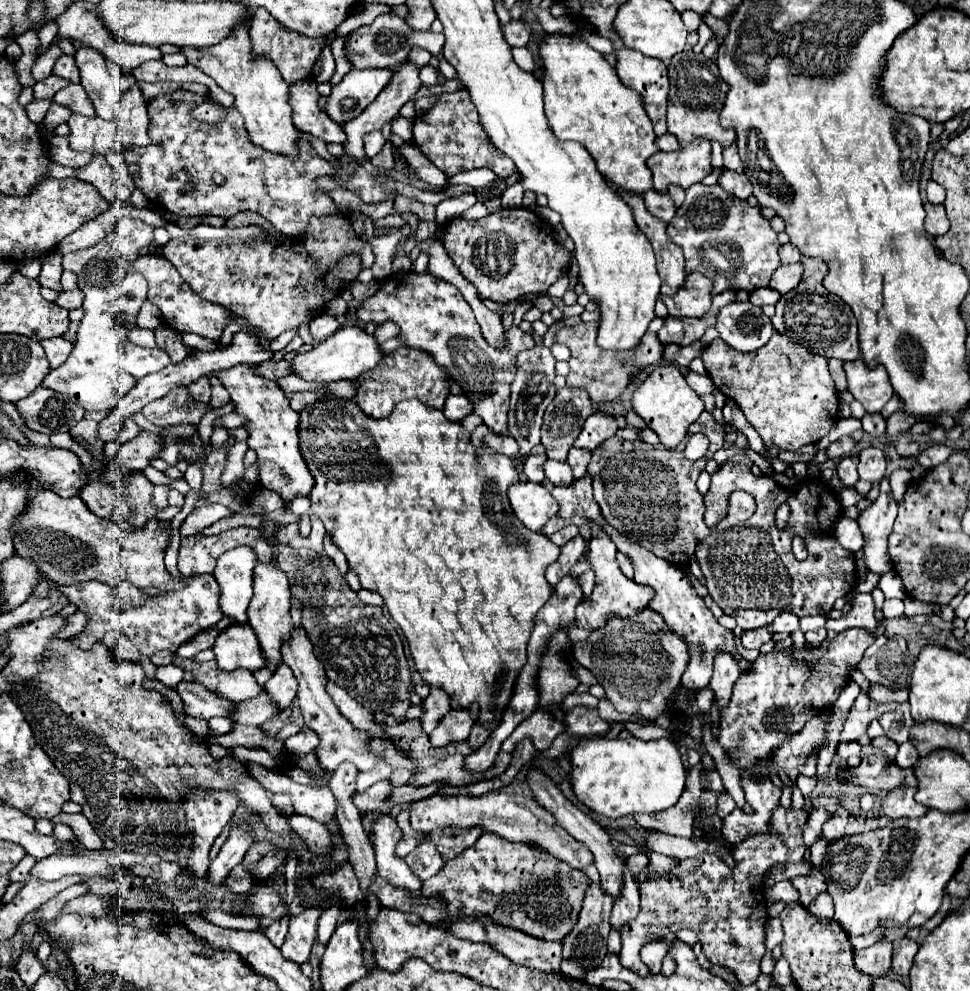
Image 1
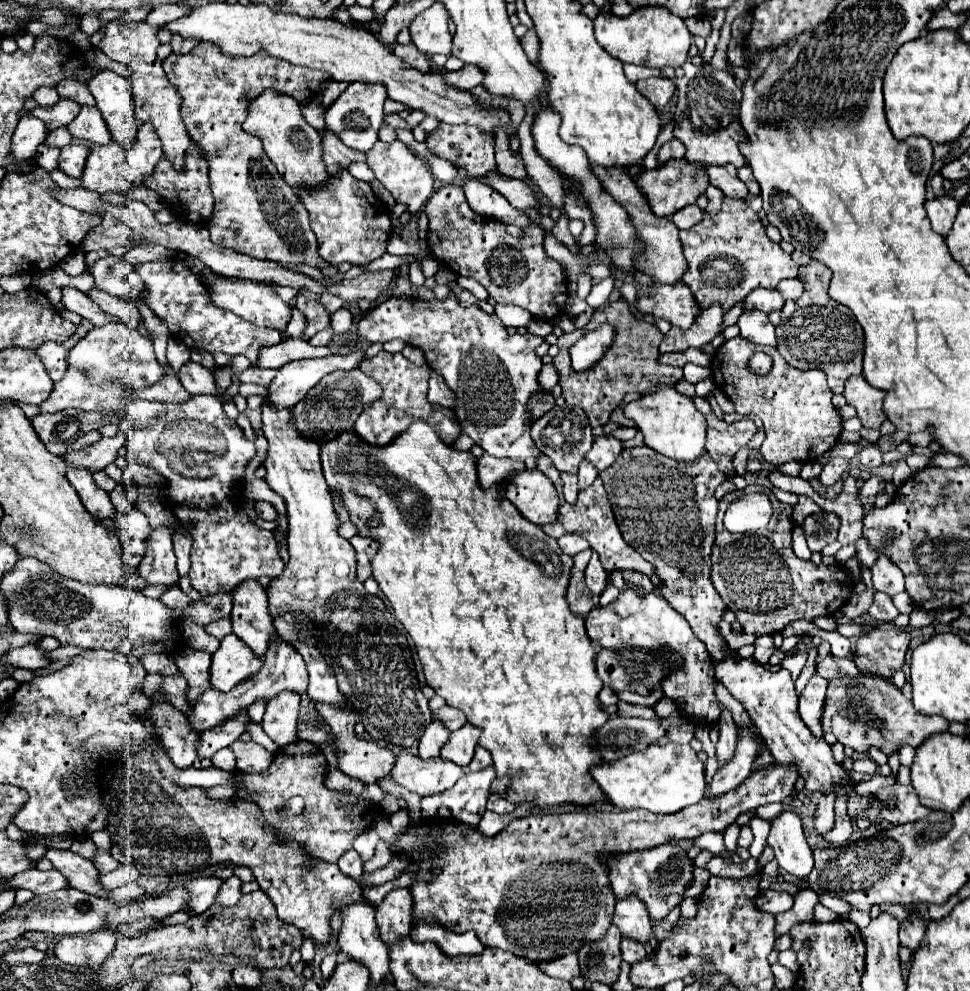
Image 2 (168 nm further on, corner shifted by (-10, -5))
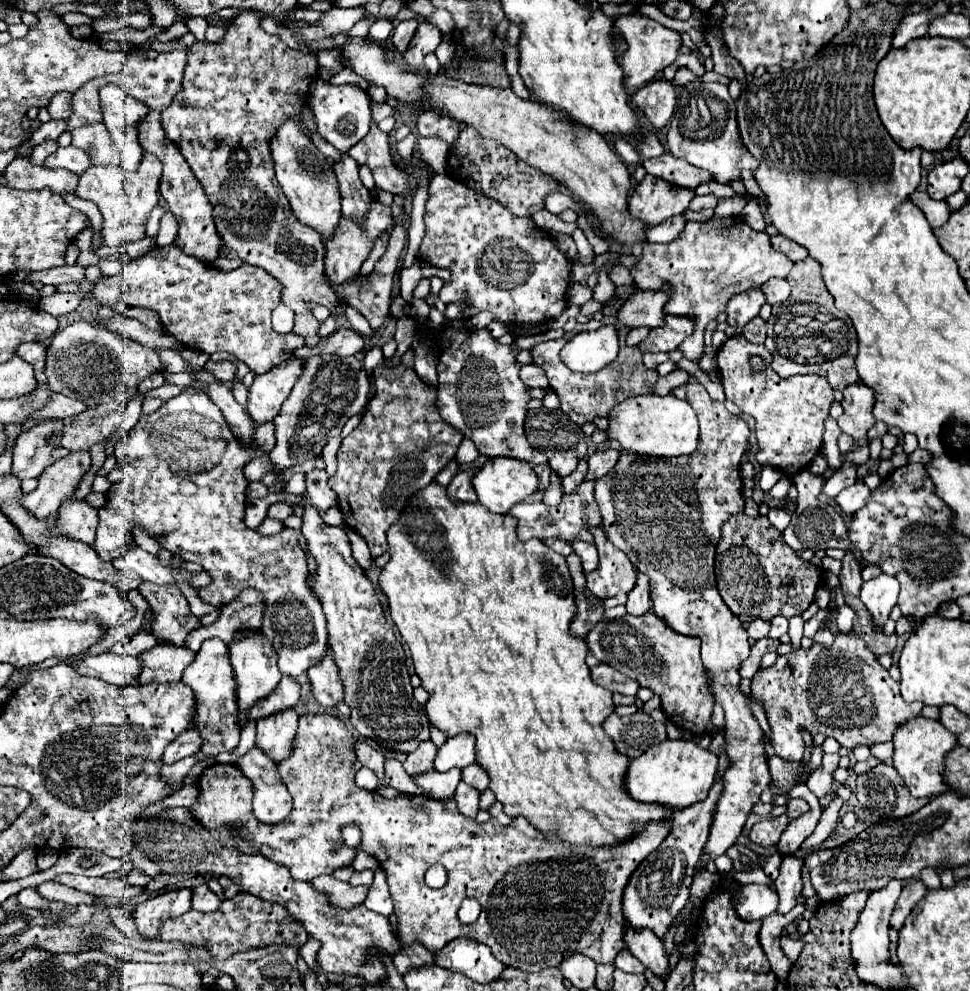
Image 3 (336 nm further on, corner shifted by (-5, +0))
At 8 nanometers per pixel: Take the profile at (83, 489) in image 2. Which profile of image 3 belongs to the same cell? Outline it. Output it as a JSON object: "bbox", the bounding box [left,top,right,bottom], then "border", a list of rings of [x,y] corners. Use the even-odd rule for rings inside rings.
{"bbox":[61,494,97,544],"border":[[[73,494],[65,498],[65,502],[61,504],[61,532],[65,532],[65,536],[93,544],[97,524],[97,508],[93,508],[85,500],[77,500]]]}

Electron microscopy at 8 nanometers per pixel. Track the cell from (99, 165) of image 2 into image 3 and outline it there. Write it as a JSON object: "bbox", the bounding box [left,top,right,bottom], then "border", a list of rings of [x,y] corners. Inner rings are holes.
{"bbox":[77,152,161,246],"border":[[[145,152],[139,168],[135,172],[125,172],[121,166],[109,164],[91,164],[81,176],[77,186],[77,196],[91,200],[99,206],[103,214],[103,244],[105,246],[123,246],[125,242],[139,240],[145,236],[145,222],[159,198],[159,176],[161,162],[153,154]]]}

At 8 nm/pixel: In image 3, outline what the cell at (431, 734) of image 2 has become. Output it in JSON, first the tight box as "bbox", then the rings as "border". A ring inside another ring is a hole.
{"bbox":[403,740,437,774],"border":[[[425,740],[417,746],[417,750],[413,754],[407,756],[407,760],[403,762],[407,774],[419,774],[419,772],[425,772],[429,768],[433,768],[433,760],[435,760],[435,754],[437,754],[437,746],[431,742],[431,740]]]}

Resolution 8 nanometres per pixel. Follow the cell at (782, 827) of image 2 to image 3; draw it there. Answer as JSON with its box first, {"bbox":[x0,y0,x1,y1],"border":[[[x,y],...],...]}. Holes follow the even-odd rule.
{"bbox":[775,854,803,912],"border":[[[783,854],[781,862],[781,872],[779,878],[775,880],[775,890],[779,894],[779,912],[789,912],[797,900],[795,896],[801,892],[801,868],[803,868],[803,858],[797,854]]]}

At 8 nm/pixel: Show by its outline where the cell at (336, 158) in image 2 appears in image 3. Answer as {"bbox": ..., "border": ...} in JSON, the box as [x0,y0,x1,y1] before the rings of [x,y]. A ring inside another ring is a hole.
{"bbox":[333,152,371,220],"border":[[[341,152],[341,160],[333,164],[333,172],[337,176],[339,192],[341,192],[343,216],[351,220],[361,220],[371,200],[371,192],[361,184],[357,170],[359,164],[347,152]]]}

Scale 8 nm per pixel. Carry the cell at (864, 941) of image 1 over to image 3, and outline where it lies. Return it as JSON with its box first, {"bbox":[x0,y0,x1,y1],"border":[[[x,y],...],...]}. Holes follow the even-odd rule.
{"bbox":[891,880,925,930],"border":[[[913,880],[913,884],[905,884],[903,892],[897,900],[895,912],[891,916],[891,928],[899,930],[905,924],[905,918],[911,914],[911,910],[915,908],[915,904],[925,896],[925,886],[921,880]]]}

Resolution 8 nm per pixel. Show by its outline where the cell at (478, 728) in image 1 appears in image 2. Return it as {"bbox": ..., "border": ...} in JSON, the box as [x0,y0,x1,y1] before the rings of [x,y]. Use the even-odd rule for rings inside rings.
{"bbox":[468,747,492,771],"border":[[[476,747],[476,755],[474,755],[472,763],[468,765],[468,771],[480,771],[480,769],[486,769],[486,767],[492,767],[490,753],[484,747]]]}

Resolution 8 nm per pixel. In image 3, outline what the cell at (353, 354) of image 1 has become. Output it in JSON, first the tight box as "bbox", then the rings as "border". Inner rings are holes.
{"bbox":[249,358,303,422],"border":[[[289,358],[265,374],[255,376],[249,388],[249,414],[257,422],[267,422],[277,416],[295,382],[303,372],[301,358]]]}

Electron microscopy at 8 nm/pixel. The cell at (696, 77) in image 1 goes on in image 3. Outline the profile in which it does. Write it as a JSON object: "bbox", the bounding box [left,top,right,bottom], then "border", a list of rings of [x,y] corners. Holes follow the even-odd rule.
{"bbox":[667,78,757,184],"border":[[[701,78],[685,84],[677,98],[677,108],[669,122],[667,148],[673,156],[689,164],[709,170],[721,184],[729,184],[741,176],[743,168],[755,170],[757,158],[745,148],[735,116],[735,100],[721,82],[703,82]]]}

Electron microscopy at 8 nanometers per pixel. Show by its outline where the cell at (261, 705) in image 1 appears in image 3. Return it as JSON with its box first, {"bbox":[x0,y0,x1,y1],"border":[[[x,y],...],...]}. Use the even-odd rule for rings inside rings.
{"bbox":[165,728,203,764],"border":[[[189,728],[189,732],[183,732],[181,736],[177,736],[177,740],[173,740],[173,744],[169,744],[169,748],[165,748],[165,764],[177,762],[185,756],[193,756],[201,750],[203,746],[203,738],[201,732],[197,732],[197,728]]]}

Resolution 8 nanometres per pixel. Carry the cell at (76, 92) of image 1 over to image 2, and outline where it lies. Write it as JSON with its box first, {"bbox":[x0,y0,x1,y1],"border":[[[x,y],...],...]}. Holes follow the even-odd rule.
{"bbox":[68,107,112,145],"border":[[[82,107],[78,117],[68,125],[68,131],[74,139],[82,139],[92,145],[106,145],[112,141],[110,131],[96,107]]]}

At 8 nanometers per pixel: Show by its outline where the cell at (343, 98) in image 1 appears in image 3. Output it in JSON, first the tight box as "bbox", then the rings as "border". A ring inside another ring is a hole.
{"bbox":[309,78,371,152],"border":[[[321,78],[311,82],[309,88],[309,108],[317,118],[317,130],[323,140],[333,144],[337,150],[347,152],[357,142],[361,142],[371,126],[371,96],[357,84],[341,84],[333,86],[323,82]]]}

